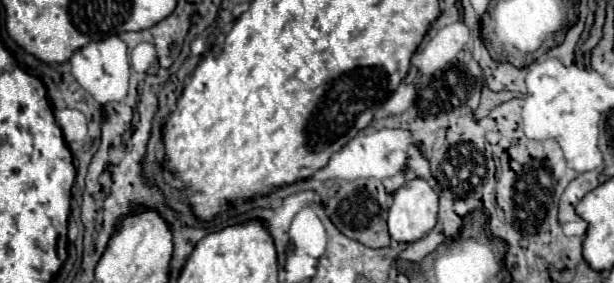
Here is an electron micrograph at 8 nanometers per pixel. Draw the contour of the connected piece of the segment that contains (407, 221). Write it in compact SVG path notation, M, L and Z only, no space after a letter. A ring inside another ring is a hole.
M411 179L395 191L389 209L389 233L399 243L413 243L425 237L437 221L437 193L425 179Z

